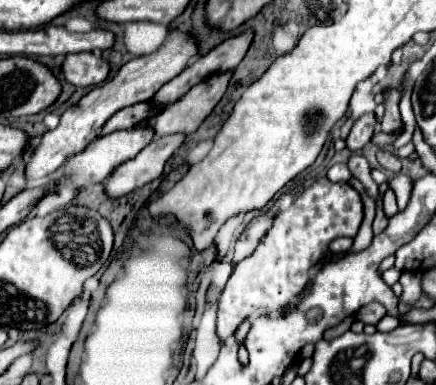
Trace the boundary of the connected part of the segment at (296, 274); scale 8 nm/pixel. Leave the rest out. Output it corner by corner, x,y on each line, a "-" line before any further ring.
320,178
308,190
304,190
304,194
288,210
280,212
274,218
272,230
262,238
256,252
234,266
234,272
218,302
218,338
222,342
232,338
238,324
250,318
254,312
264,310
266,314
272,314
282,306
286,306
290,300
294,300
308,282
308,264
316,264
328,252
328,244
334,238
340,238
340,236
354,238
358,234
362,218
364,218
364,206
362,206
360,194
350,184
340,184
340,182
332,184
330,180

